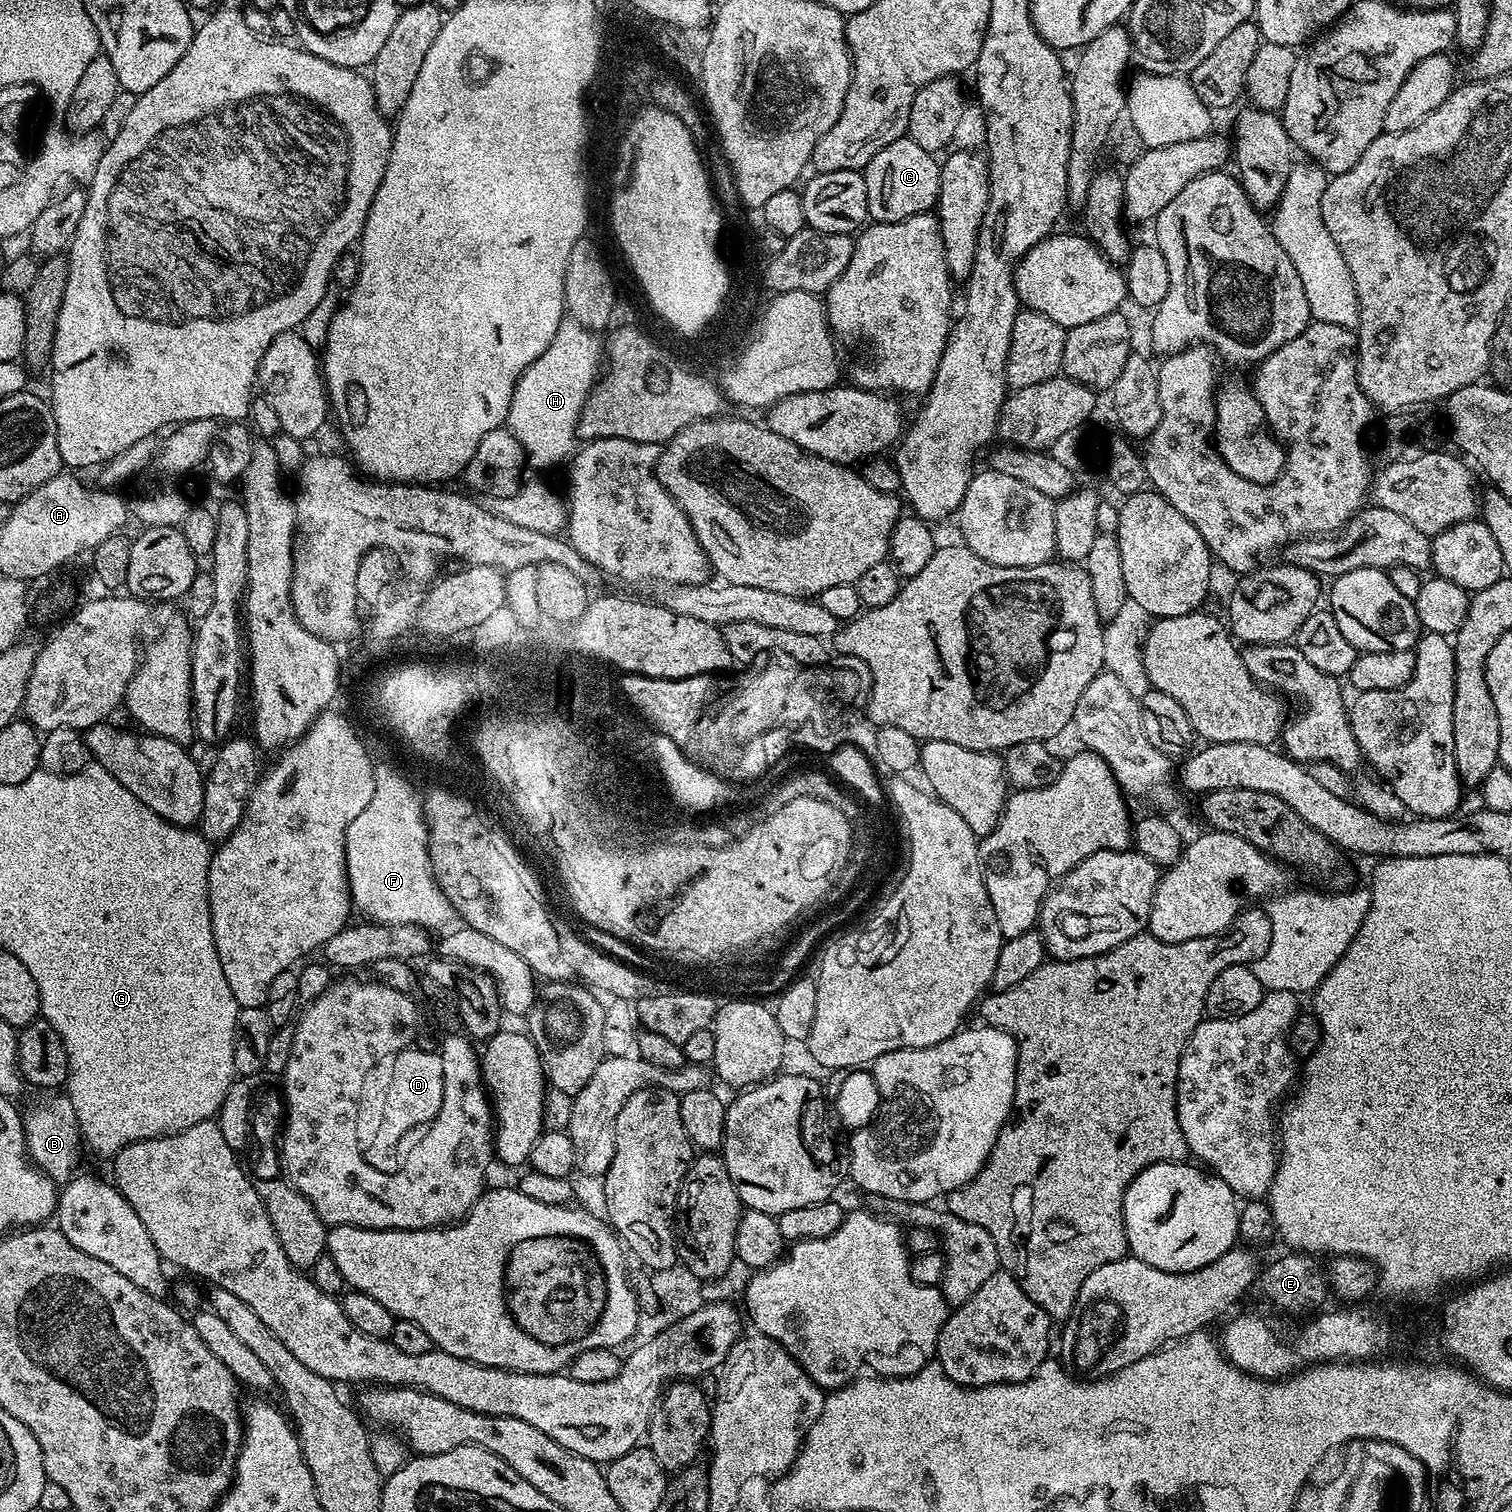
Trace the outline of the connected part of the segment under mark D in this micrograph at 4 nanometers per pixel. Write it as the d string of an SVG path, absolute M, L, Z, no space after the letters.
M409 1046L391 1057L388 1066L384 1113L381 1114L372 1137L369 1140L367 1137L362 1148L366 1162L370 1162L374 1170L382 1170L382 1174L394 1174L400 1171L402 1160L396 1155L400 1152L400 1143L403 1142L404 1136L410 1135L419 1124L431 1125L440 1115L444 1097L444 1063L439 1051Z

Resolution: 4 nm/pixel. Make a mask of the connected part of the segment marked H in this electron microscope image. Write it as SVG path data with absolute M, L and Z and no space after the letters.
M565 318L542 358L534 361L518 378L510 398L506 426L516 435L518 442L522 442L531 467L532 464L536 468L563 465L573 455L578 444L576 427L586 398L601 375L602 361L606 356L605 345L600 339L597 333L583 328L576 320Z

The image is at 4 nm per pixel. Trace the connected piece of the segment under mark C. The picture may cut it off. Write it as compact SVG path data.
M908 135L882 146L862 169L866 182L869 217L877 224L902 222L923 212L932 212L940 193L940 160Z

